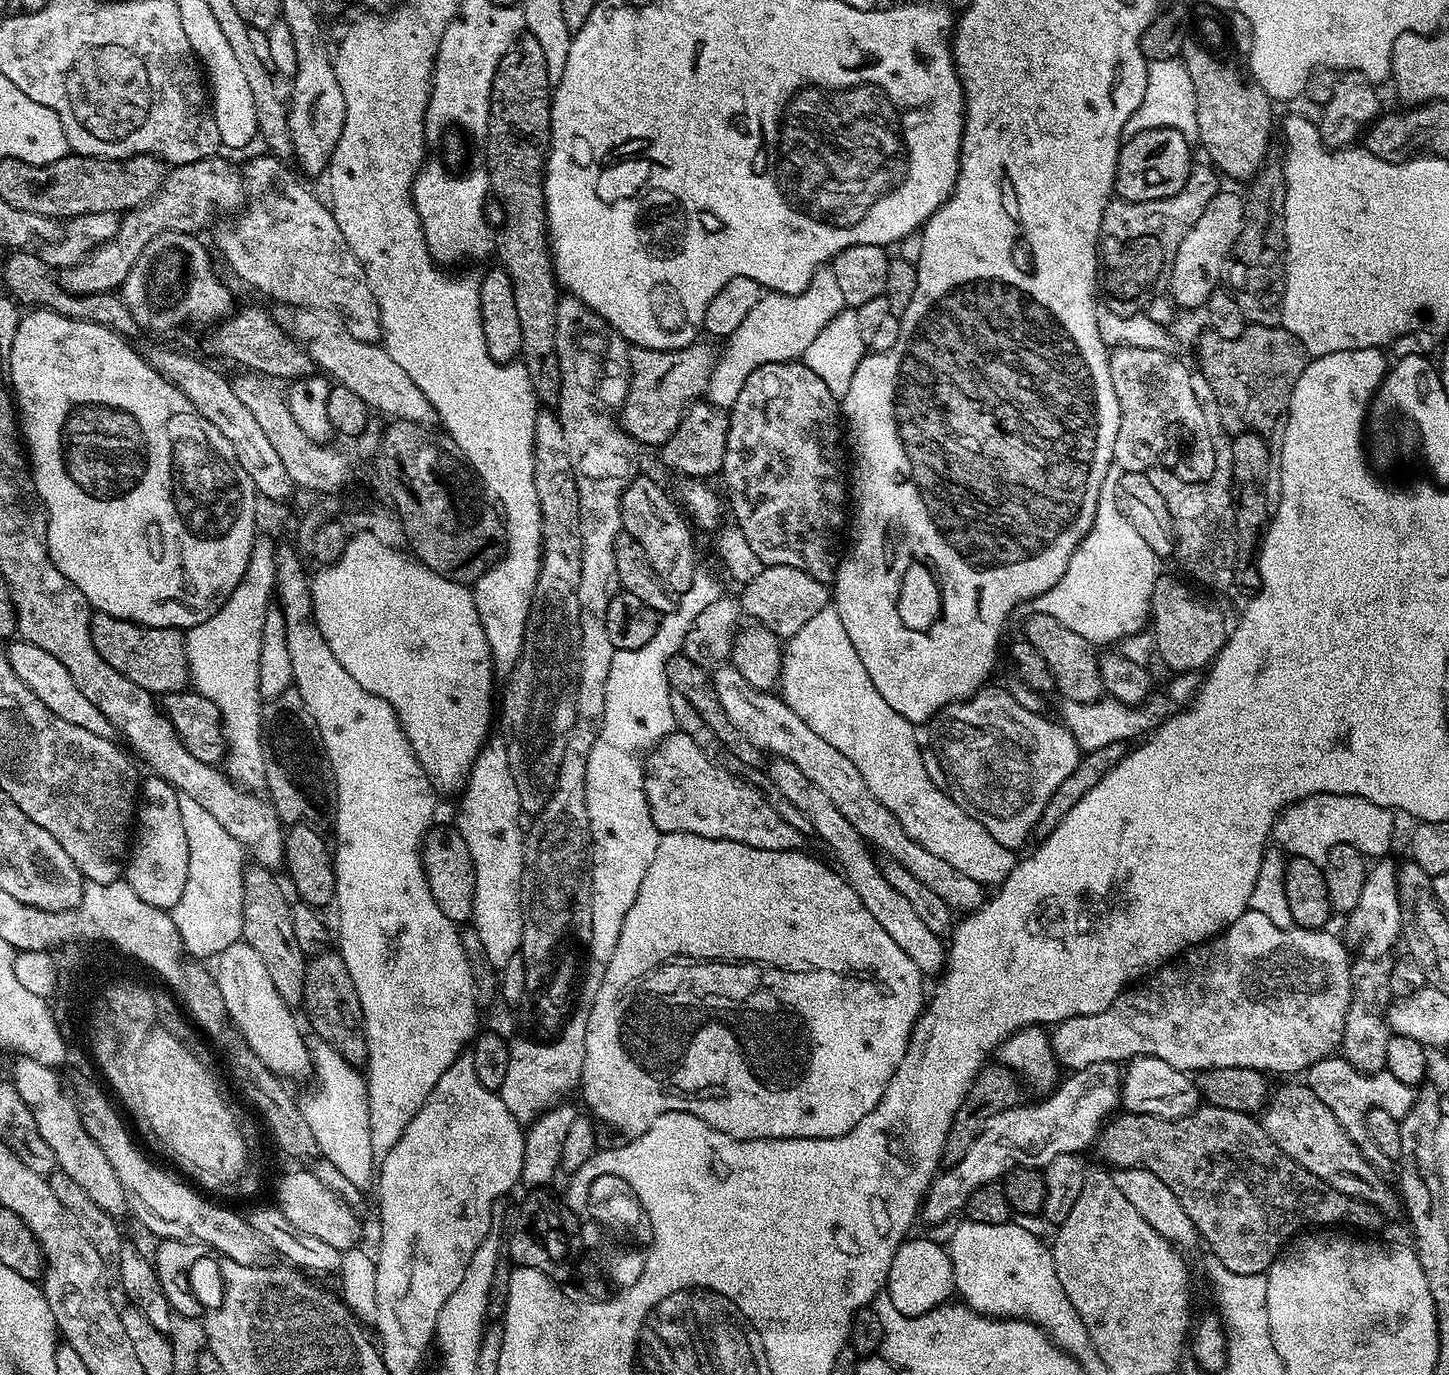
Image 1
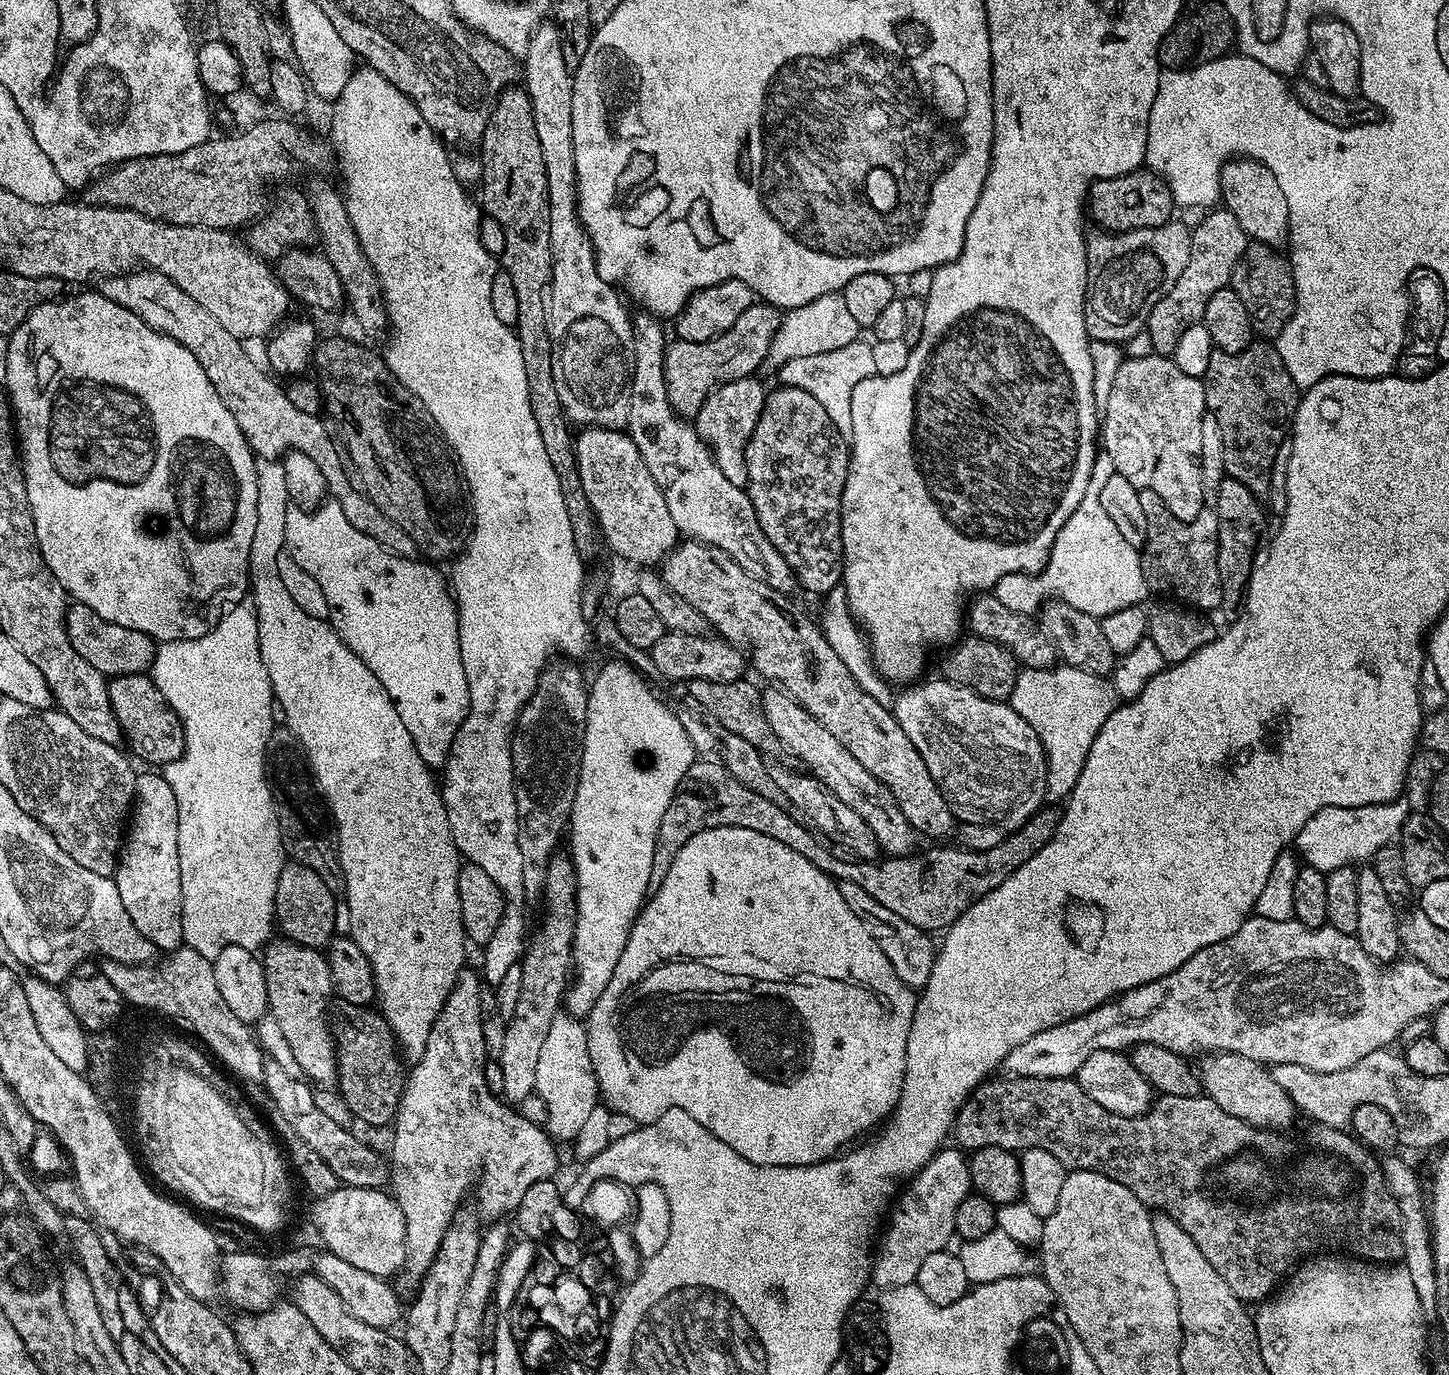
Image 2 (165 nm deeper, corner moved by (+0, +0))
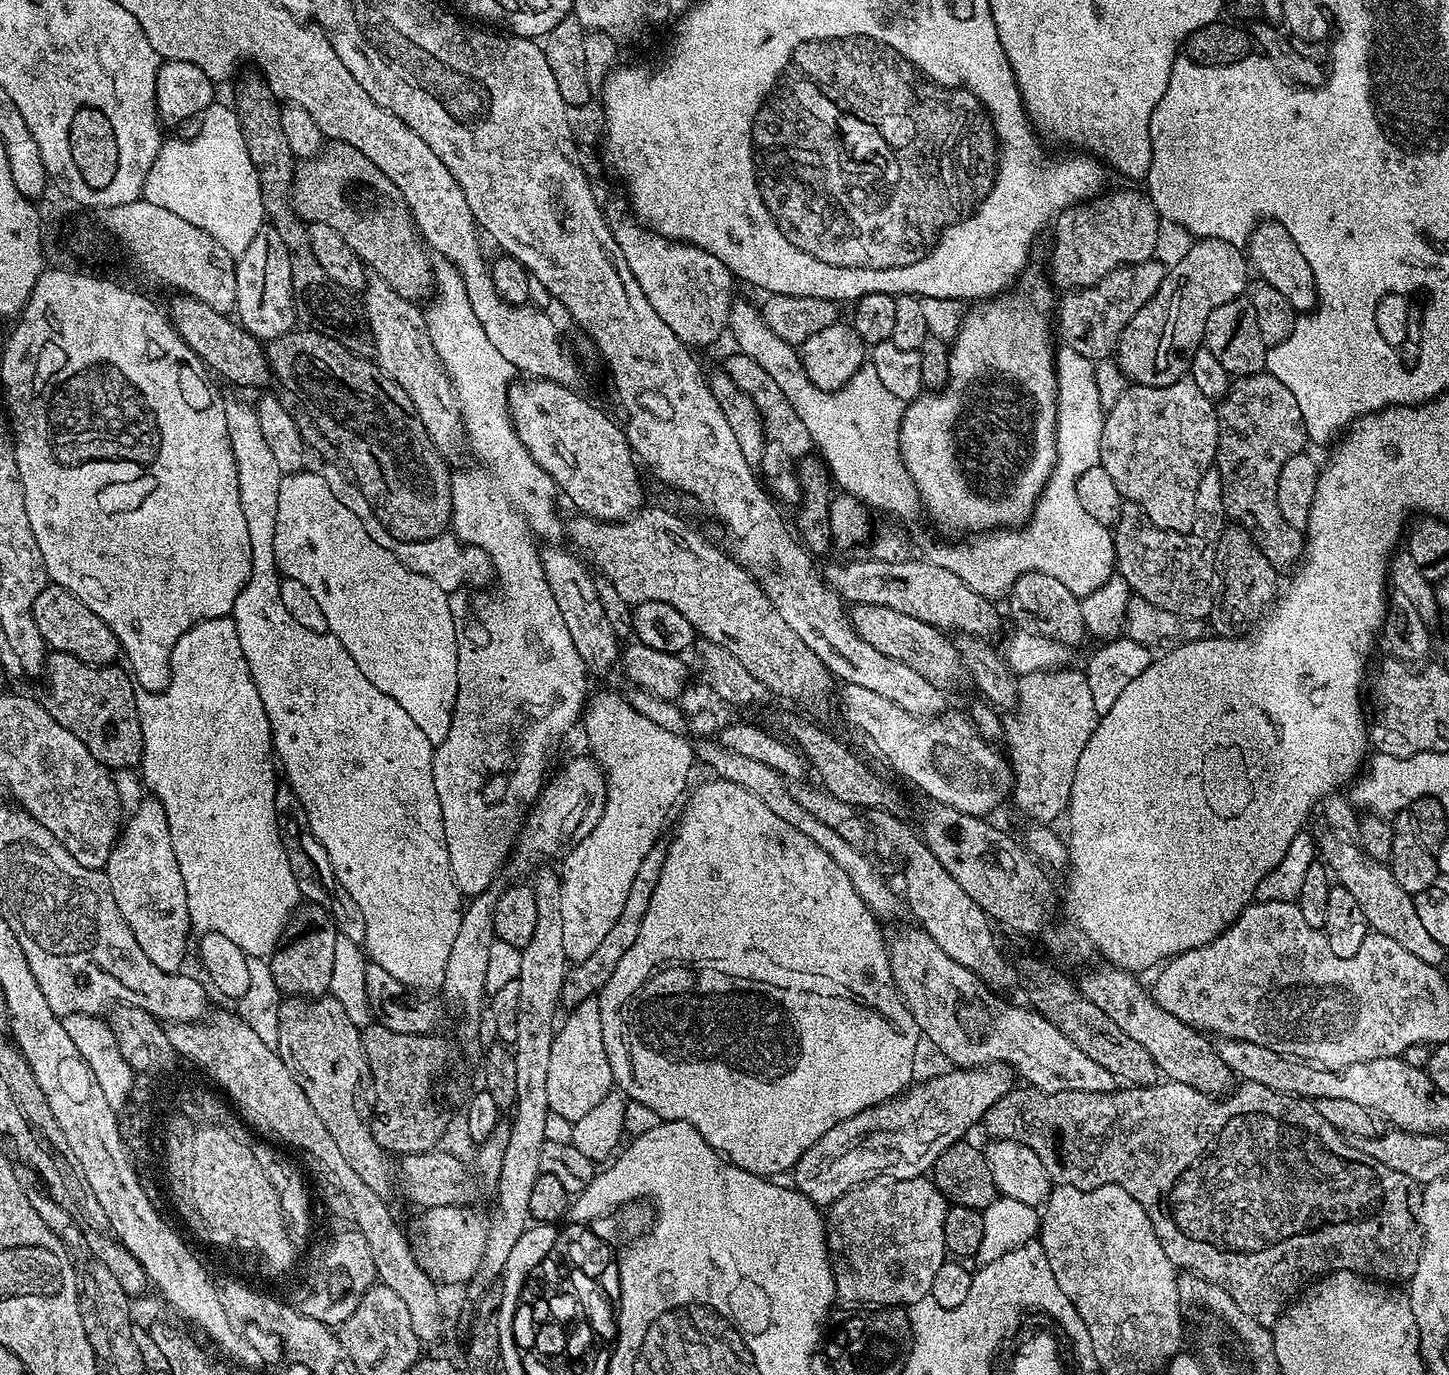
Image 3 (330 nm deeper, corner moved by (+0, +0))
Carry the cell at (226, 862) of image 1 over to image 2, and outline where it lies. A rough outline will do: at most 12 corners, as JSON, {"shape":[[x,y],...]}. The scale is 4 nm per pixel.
{"shape":[[258,614],[161,643],[182,934],[274,932],[286,853]]}

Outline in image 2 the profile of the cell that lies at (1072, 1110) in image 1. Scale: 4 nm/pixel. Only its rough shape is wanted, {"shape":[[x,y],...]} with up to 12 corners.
{"shape":[[941,1147],[891,1205],[871,1283],[915,1284],[970,1195],[968,1156]]}

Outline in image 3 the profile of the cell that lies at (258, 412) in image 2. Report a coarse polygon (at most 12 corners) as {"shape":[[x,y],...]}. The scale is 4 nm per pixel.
{"shape":[[356,483],[342,499],[402,566],[451,594],[484,584],[491,556],[454,534],[394,538]]}

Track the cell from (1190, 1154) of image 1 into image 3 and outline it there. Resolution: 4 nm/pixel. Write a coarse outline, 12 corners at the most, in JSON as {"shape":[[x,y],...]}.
{"shape":[[1244,1082],[1013,1086],[1053,1185],[1122,1186],[1166,1258],[1275,1324],[1411,1281],[1421,1185]]}

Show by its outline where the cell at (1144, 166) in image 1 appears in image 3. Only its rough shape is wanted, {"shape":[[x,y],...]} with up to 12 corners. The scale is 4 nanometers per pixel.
{"shape":[[1108,190],[1051,229],[1051,283],[1089,288],[1157,255],[1149,196]]}

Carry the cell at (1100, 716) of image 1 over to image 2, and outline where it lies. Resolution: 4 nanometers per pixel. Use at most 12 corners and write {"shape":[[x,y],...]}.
{"shape":[[1021,669],[1008,703],[1079,777],[1119,708],[1111,679]]}

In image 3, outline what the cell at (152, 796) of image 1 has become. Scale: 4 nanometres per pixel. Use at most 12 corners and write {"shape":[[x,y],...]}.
{"shape":[[145,798],[108,859],[146,958],[176,974],[193,927],[168,815]]}

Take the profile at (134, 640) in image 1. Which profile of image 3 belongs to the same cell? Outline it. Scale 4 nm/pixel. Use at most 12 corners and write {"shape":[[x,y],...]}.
{"shape":[[62,586],[34,598],[38,634],[83,664],[121,659],[114,630]]}

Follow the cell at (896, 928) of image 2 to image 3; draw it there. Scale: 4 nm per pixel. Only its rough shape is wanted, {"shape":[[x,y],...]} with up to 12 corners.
{"shape":[[923,928],[887,941],[921,1037],[1043,1092],[1116,1076],[1031,1007],[1003,1004]]}

